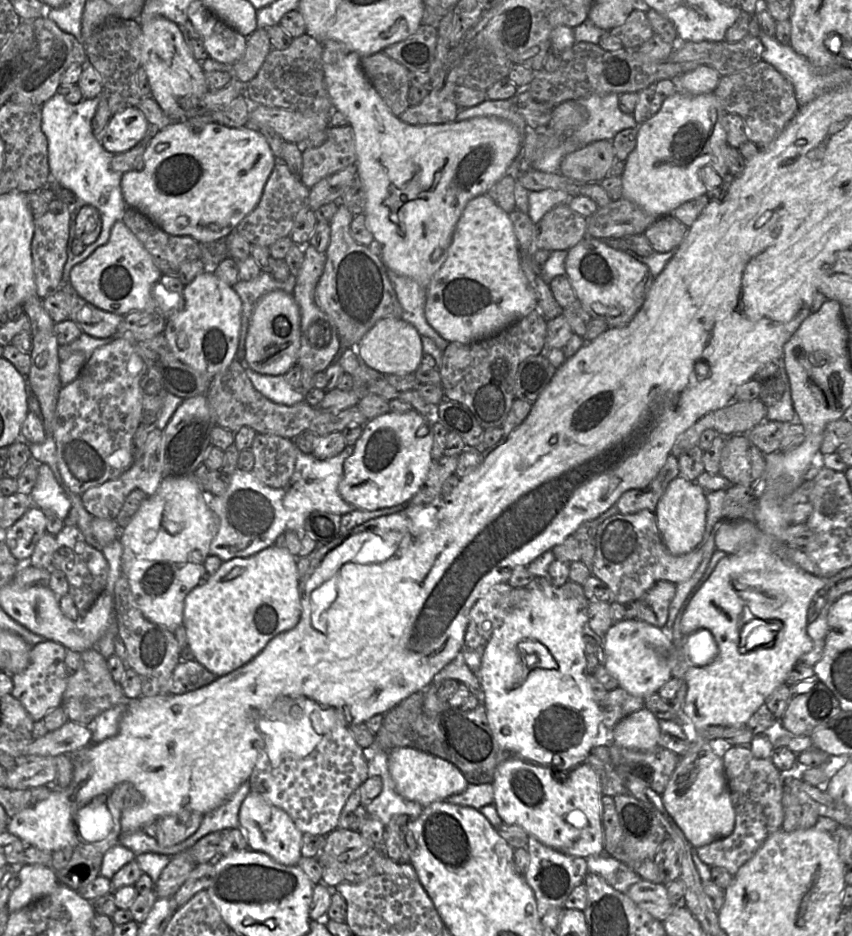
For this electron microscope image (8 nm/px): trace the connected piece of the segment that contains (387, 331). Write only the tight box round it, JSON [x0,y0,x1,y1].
[355,317,424,374]

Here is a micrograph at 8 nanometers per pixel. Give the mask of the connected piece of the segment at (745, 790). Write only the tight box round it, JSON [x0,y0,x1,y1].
[695,746,785,876]

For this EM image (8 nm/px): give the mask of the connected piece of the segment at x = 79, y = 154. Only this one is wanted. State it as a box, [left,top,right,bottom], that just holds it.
[42,92,127,289]

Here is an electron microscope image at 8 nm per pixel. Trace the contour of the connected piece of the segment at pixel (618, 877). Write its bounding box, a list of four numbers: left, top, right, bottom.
[586,853,642,893]

